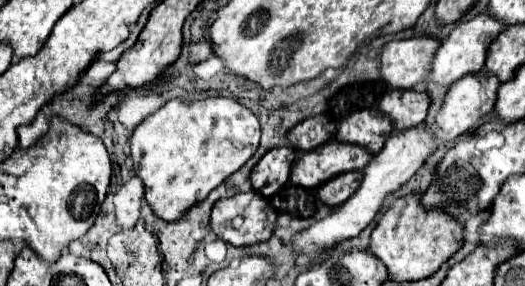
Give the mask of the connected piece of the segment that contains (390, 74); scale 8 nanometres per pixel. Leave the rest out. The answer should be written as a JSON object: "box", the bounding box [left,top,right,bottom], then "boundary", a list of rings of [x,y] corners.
{"box":[380,37,438,89],"boundary":[[[432,37],[386,43],[380,55],[380,77],[392,89],[412,89],[426,79],[426,63],[438,45]]]}

